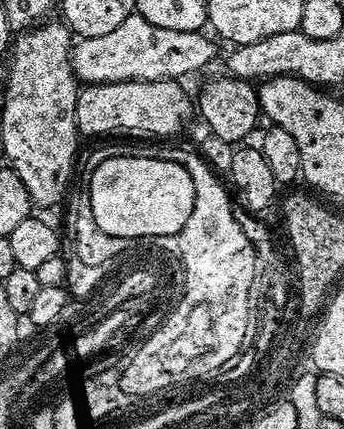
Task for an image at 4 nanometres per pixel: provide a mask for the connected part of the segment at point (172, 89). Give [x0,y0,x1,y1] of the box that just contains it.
[76,80,192,136]

